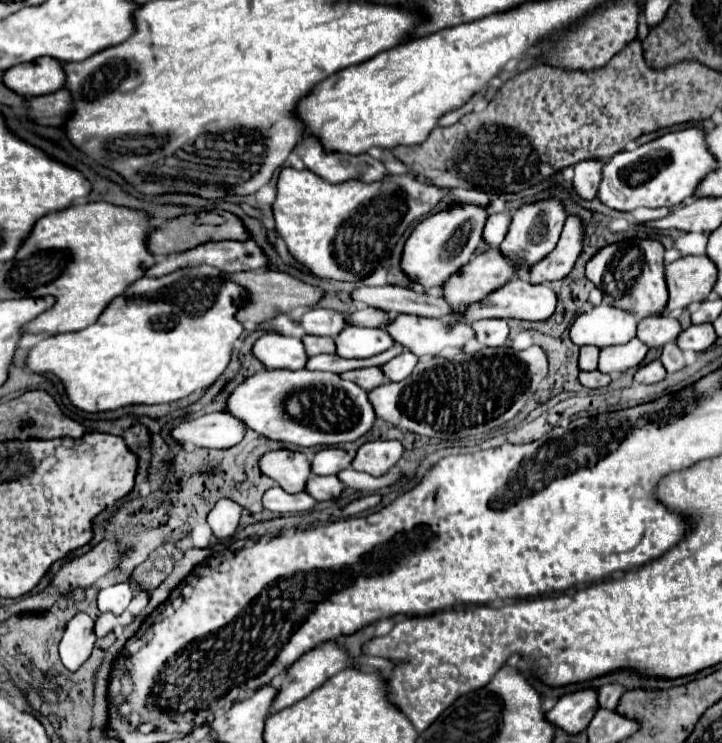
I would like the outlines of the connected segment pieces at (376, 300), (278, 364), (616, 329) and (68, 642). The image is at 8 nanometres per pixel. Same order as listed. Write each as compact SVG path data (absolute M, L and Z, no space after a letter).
M392 284L362 286L352 292L352 298L390 314L416 314L428 318L446 318L446 314L450 314L450 306L446 306L446 298L442 298L442 294L432 294L428 290L418 292Z
M276 332L264 334L254 344L254 356L268 370L278 370L278 368L300 370L308 362L308 354L306 354L300 338L282 336L282 334L276 334Z
M600 304L590 312L584 312L576 318L570 328L570 338L578 346L610 346L626 344L636 336L636 318L630 310L618 310L618 306Z
M78 612L68 622L66 632L62 636L62 642L60 642L60 658L62 658L62 664L70 672L76 672L90 658L94 642L96 642L94 620L88 614Z

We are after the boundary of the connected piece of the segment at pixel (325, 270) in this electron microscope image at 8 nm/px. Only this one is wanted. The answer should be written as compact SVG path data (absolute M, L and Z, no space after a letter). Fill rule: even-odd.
M282 168L278 178L278 194L274 200L274 220L276 220L276 230L282 234L290 254L298 262L308 266L312 274L320 278L358 282L372 276L378 268L384 266L382 262L390 260L394 244L410 226L410 222L426 216L442 200L442 196L444 196L442 190L438 190L436 186L420 184L414 174L402 174L402 176L388 174L388 178L382 178L372 184L364 184L362 180L350 180L332 186L330 182L318 178L318 174L312 174L306 168L304 170ZM342 226L344 226L344 238L338 238Z

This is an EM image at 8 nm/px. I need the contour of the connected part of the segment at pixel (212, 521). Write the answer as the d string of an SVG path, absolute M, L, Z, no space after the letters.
M220 500L212 512L208 514L208 524L218 540L230 538L240 522L242 506L238 506L234 500Z

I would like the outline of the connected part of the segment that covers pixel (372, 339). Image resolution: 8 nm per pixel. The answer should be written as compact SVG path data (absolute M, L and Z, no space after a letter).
M346 326L346 330L336 336L336 354L342 358L370 358L394 344L394 338L382 328Z

